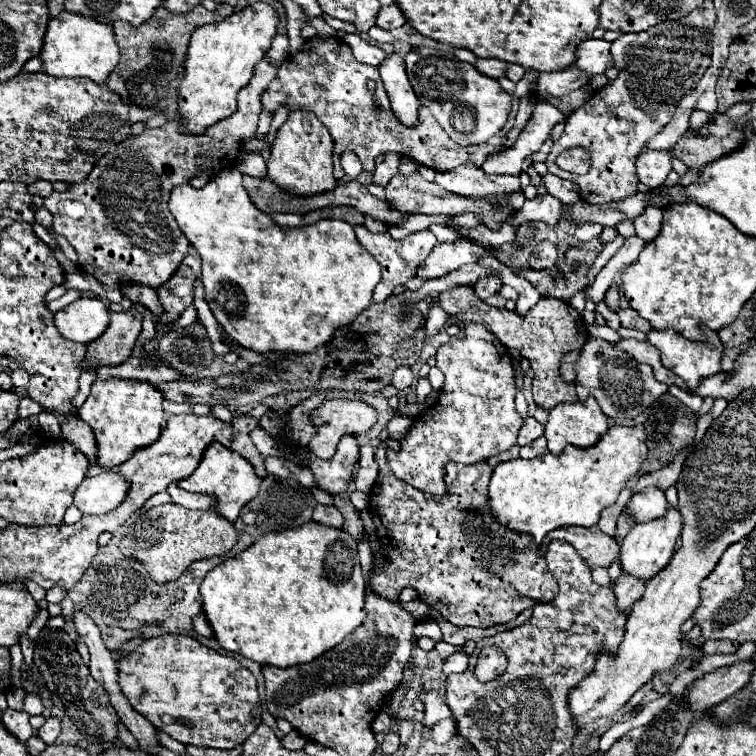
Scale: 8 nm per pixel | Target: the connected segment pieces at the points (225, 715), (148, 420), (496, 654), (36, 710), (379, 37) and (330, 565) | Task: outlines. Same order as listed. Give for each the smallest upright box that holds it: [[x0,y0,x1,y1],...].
[[118,635,262,749],[78,379,164,469],[474,647,508,683],[24,693,44,715],[368,25,394,43],[200,521,366,669]]

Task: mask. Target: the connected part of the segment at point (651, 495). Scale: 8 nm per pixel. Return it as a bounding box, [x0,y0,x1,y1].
[630,487,670,523]

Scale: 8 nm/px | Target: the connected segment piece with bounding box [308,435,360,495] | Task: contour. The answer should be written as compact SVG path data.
M344 435L340 439L338 451L332 459L322 461L310 453L308 467L312 469L320 489L336 495L346 491L348 483L352 481L352 469L358 463L358 441L354 435Z

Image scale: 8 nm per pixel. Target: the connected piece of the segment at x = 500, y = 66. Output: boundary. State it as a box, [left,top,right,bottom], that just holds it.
[474,59,506,79]

